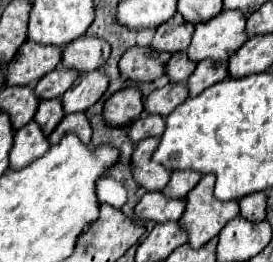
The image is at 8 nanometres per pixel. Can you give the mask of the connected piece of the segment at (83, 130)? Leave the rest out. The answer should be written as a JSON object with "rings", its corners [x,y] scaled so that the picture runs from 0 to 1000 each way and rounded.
{"rings":[[[311,431],[238,439],[231,462],[179,515],[179,546],[209,553],[209,538],[223,538],[253,508],[282,508],[297,523],[297,538],[311,538],[311,546],[333,538],[333,477],[326,477],[326,454],[311,447]]]}

